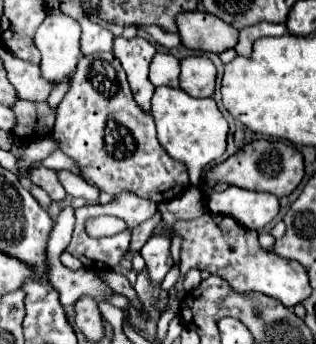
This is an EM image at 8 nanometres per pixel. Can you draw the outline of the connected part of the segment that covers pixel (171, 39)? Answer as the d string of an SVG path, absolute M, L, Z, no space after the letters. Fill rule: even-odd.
M150 26L150 28L140 28L140 32L146 32L150 34L158 44L166 46L166 48L174 48L174 46L180 46L180 36L178 34L170 34L158 26Z

